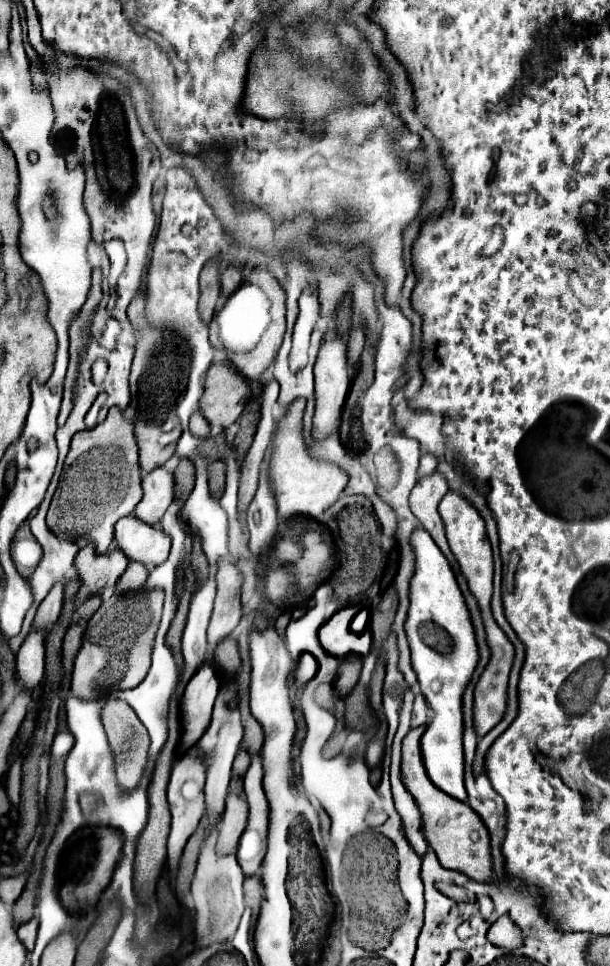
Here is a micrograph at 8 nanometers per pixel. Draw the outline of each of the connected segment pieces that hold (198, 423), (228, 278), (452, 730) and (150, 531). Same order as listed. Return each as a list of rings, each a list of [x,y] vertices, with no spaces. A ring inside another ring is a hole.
[[[195,411],[191,415],[191,431],[197,431],[197,433],[209,433],[209,423],[203,419],[203,415],[199,411]]]
[[[227,267],[221,273],[221,295],[229,297],[241,285],[241,271],[235,267]]]
[[[417,527],[415,533],[411,533],[411,549],[415,555],[415,573],[409,579],[409,609],[407,609],[407,621],[405,621],[407,643],[411,645],[411,667],[417,673],[421,693],[435,711],[433,723],[429,723],[429,729],[425,729],[421,737],[421,755],[423,755],[425,771],[431,783],[443,793],[459,801],[467,801],[465,785],[463,785],[461,695],[479,659],[475,633],[473,633],[473,625],[471,625],[463,595],[455,581],[455,573],[451,571],[447,559],[443,557],[443,553],[439,551],[439,547],[433,543],[431,535],[423,527]],[[425,621],[435,623],[449,633],[453,641],[453,647],[449,653],[437,653],[435,649],[427,647],[421,641],[419,625]]]
[[[133,515],[123,517],[115,525],[115,547],[123,549],[131,561],[143,563],[147,569],[161,565],[169,555],[169,537]]]

